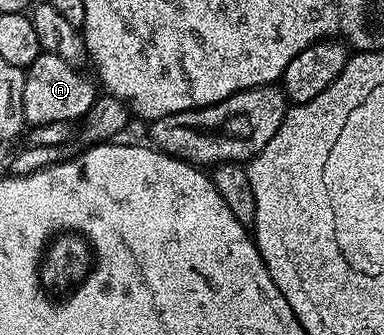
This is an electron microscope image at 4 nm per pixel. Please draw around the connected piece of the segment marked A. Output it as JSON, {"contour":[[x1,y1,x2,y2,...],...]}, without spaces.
{"contour":[[41,51,38,58,24,74,24,89,22,90,22,110,24,123,28,126,49,124,50,122,83,121,84,115,94,106,98,95,97,85,91,75,83,76,77,65,66,62,58,54]]}

